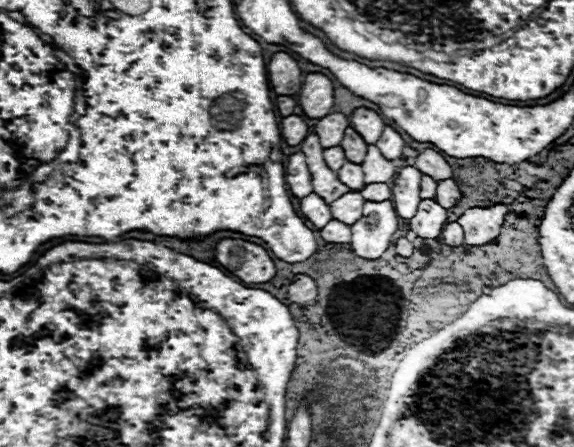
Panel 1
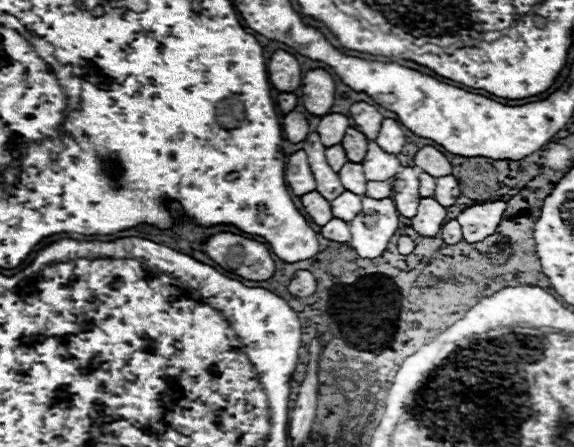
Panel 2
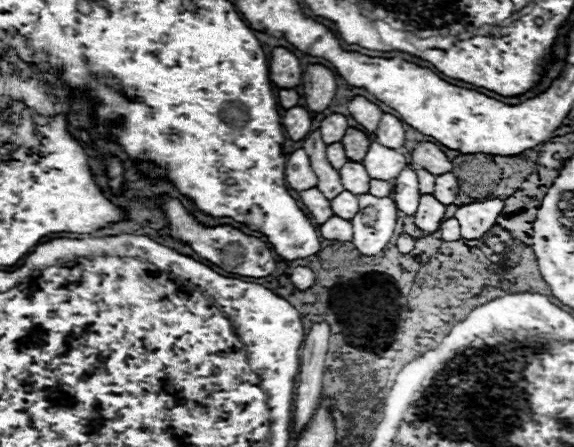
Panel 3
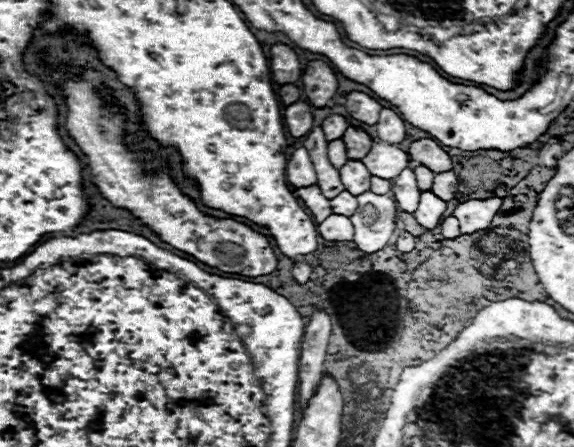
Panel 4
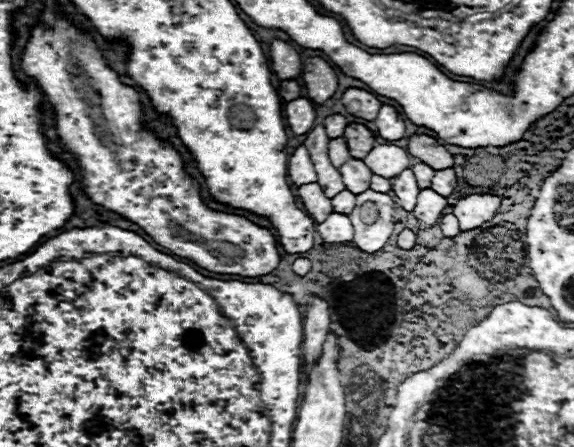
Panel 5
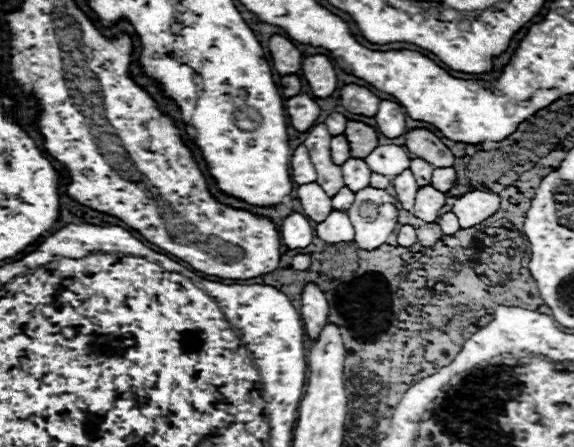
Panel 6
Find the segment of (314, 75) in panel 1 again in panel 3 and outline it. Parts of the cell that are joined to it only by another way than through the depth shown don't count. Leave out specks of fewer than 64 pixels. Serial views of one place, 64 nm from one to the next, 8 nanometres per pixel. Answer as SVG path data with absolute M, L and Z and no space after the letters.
M310 64L302 76L302 90L306 108L310 112L324 112L336 94L336 76L322 64Z

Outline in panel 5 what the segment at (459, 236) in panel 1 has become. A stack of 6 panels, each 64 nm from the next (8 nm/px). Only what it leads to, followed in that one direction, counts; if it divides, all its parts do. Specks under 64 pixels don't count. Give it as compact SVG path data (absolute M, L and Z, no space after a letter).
M446 214L446 216L442 216L438 224L440 224L444 236L448 236L448 238L454 238L454 236L460 232L460 228L458 228L458 220L456 220L454 214Z

